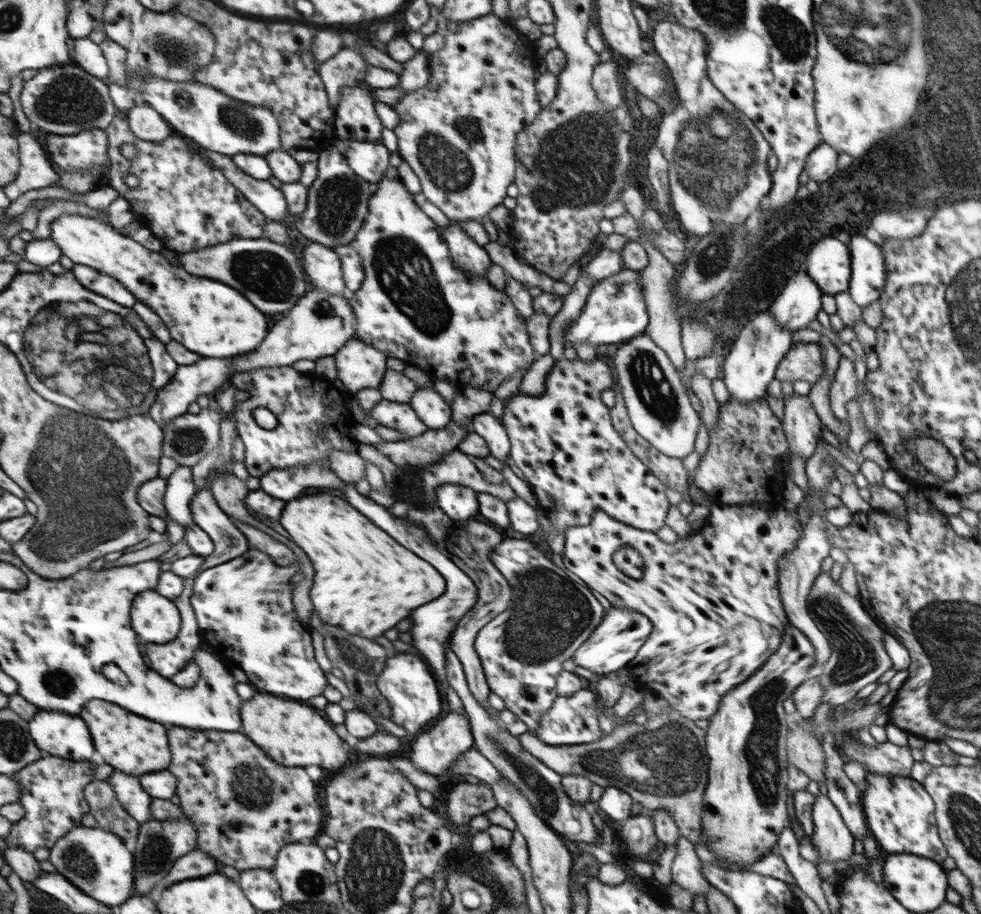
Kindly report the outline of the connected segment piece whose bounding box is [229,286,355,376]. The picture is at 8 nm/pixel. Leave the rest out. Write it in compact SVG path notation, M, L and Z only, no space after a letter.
M310 286L305 297L275 324L267 336L267 344L259 352L249 352L233 362L230 376L239 372L249 372L266 366L291 366L299 360L313 360L334 355L347 342L355 339L355 309L351 305L352 296L331 295L315 286Z

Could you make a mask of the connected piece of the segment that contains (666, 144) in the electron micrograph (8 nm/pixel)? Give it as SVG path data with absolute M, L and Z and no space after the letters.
M655 20L659 22L657 26L653 26L651 32L651 40L655 52L659 55L659 58L665 63L667 72L671 75L673 81L675 96L677 96L677 104L674 109L662 117L661 122L658 125L655 142L662 149L661 154L665 157L665 160L669 160L667 164L668 174L668 193L670 200L670 207L672 208L672 214L674 218L680 222L681 228L695 236L709 236L714 231L716 220L727 220L727 224L737 225L740 224L739 220L747 220L747 216L751 216L751 212L755 212L757 208L763 208L763 196L767 196L767 193L771 190L772 184L771 173L767 171L767 158L772 154L772 148L770 143L759 132L758 127L752 120L749 120L741 111L737 110L734 105L730 103L719 92L717 88L713 88L714 83L711 80L707 80L709 73L707 72L707 52L708 44L705 41L705 37L699 32L695 32L690 28L683 28L677 26L676 23L670 21Z

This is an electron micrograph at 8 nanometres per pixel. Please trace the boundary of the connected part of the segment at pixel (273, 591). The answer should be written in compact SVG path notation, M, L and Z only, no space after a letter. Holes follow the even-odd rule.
M250 548L240 557L207 568L196 575L194 593L191 600L192 605L194 606L194 611L196 612L203 646L212 652L213 655L219 656L227 663L234 664L242 669L246 673L249 683L255 684L255 686L261 688L261 690L267 690L267 692L271 692L271 694L275 694L275 696L281 696L281 698L287 698L287 700L311 700L311 698L315 698L315 696L321 696L324 694L329 685L329 680L327 680L325 672L321 670L321 666L319 666L319 662L317 662L317 658L315 658L313 638L311 638L309 630L299 622L300 618L297 618L297 612L295 612L295 610L285 610L285 612L281 610L283 606L293 606L291 598L293 598L293 590L295 590L296 584L291 584L291 580L293 580L293 576L297 576L297 572L299 572L299 564L297 564L297 562L291 564L291 566L284 567L283 565L277 564L269 554L266 554L261 549ZM275 604L281 606L281 608L279 608L279 610L273 610Z

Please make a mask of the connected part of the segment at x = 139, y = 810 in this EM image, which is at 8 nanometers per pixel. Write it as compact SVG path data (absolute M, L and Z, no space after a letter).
M115 770L109 777L120 804L140 824L155 819L153 812L154 798L143 789L142 782L137 776L129 776L125 772Z

